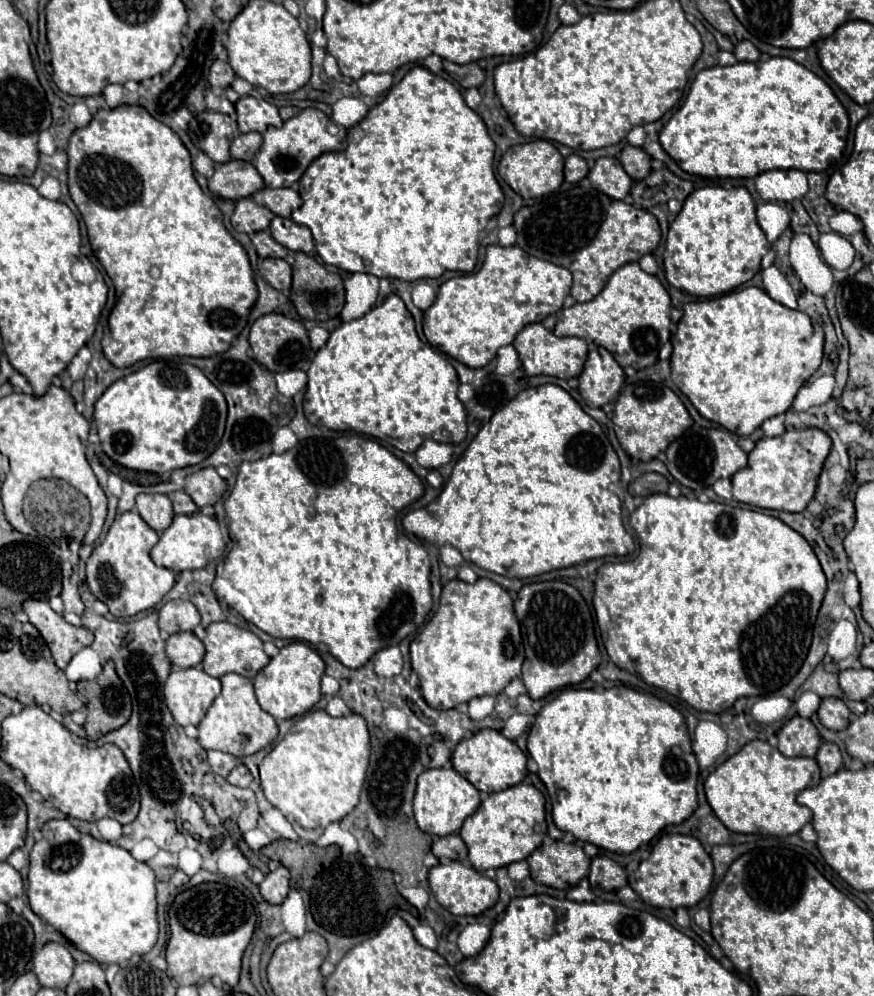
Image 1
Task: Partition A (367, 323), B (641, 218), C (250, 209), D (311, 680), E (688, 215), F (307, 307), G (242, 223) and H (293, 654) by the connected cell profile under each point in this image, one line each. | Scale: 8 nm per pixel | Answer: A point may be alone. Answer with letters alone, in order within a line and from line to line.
A
B
C G
D H
E
F

